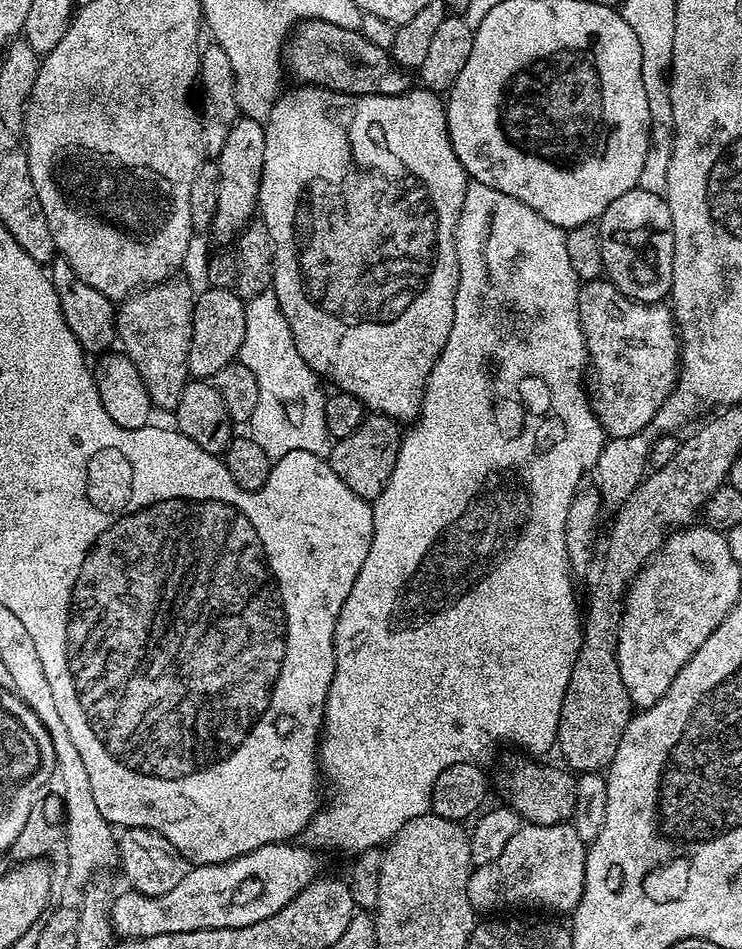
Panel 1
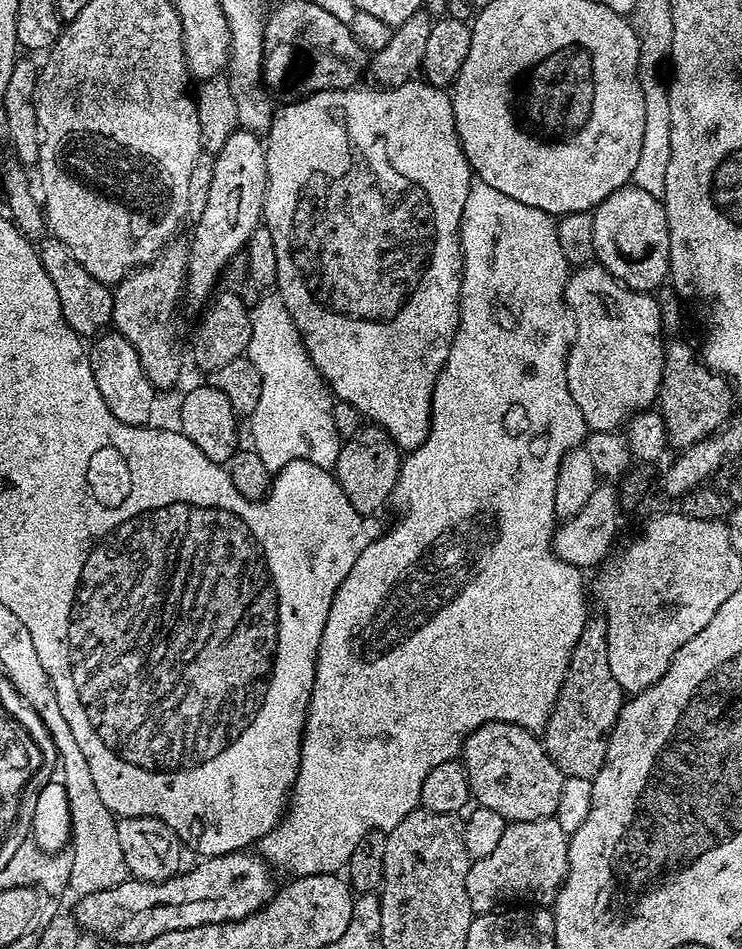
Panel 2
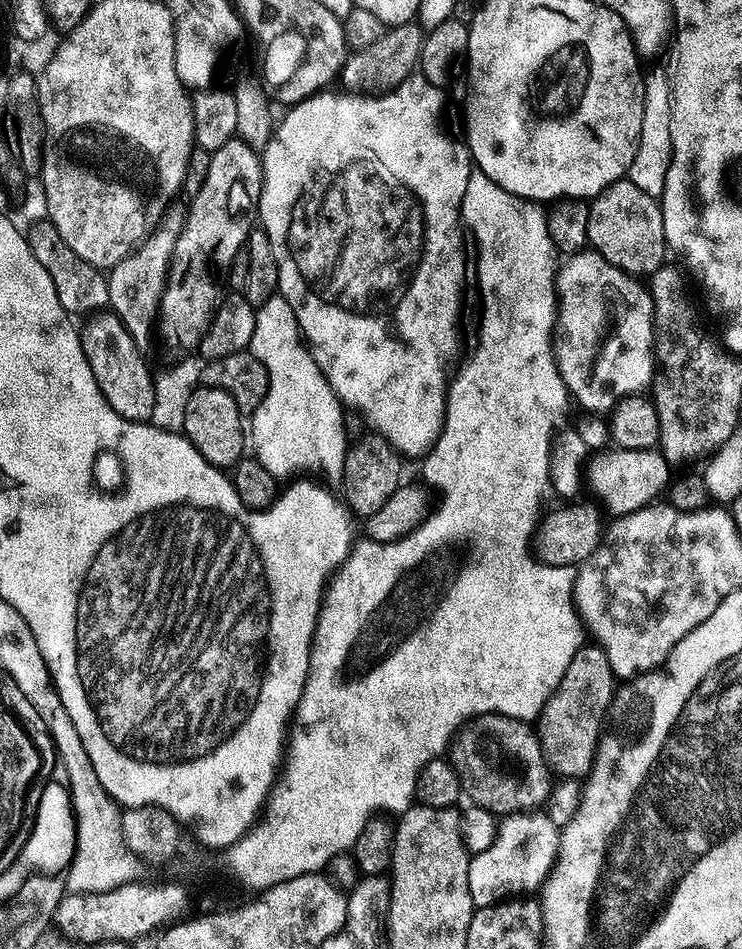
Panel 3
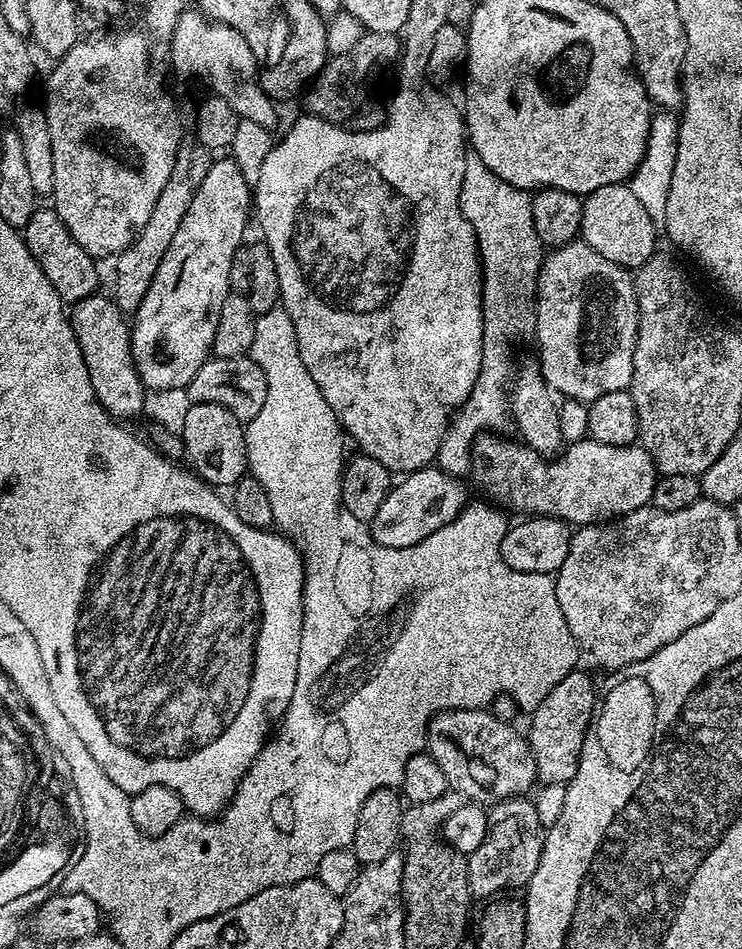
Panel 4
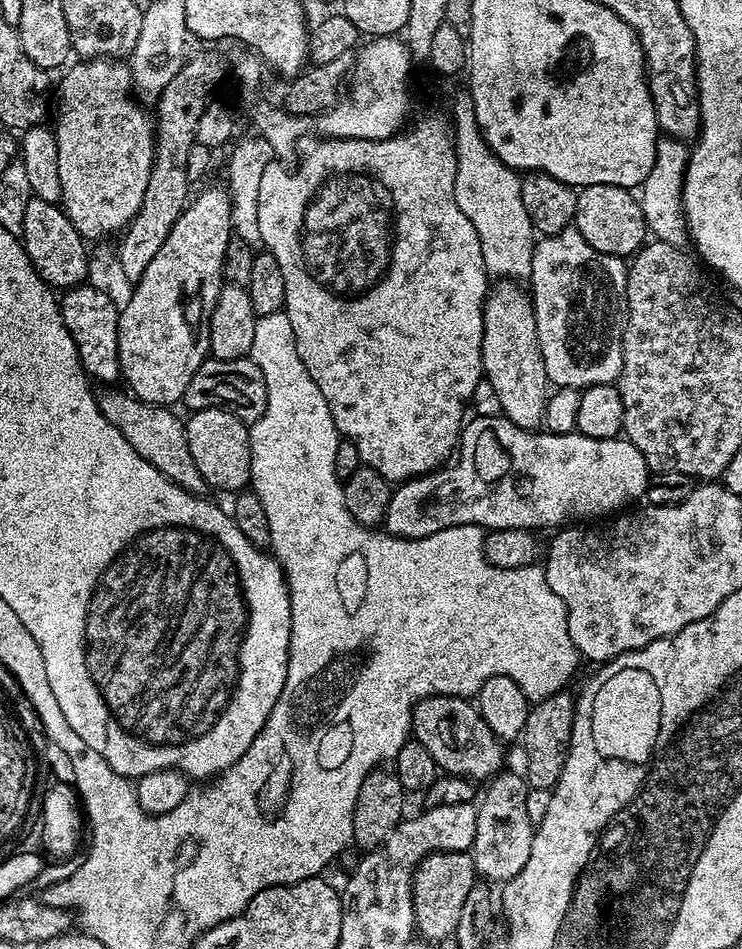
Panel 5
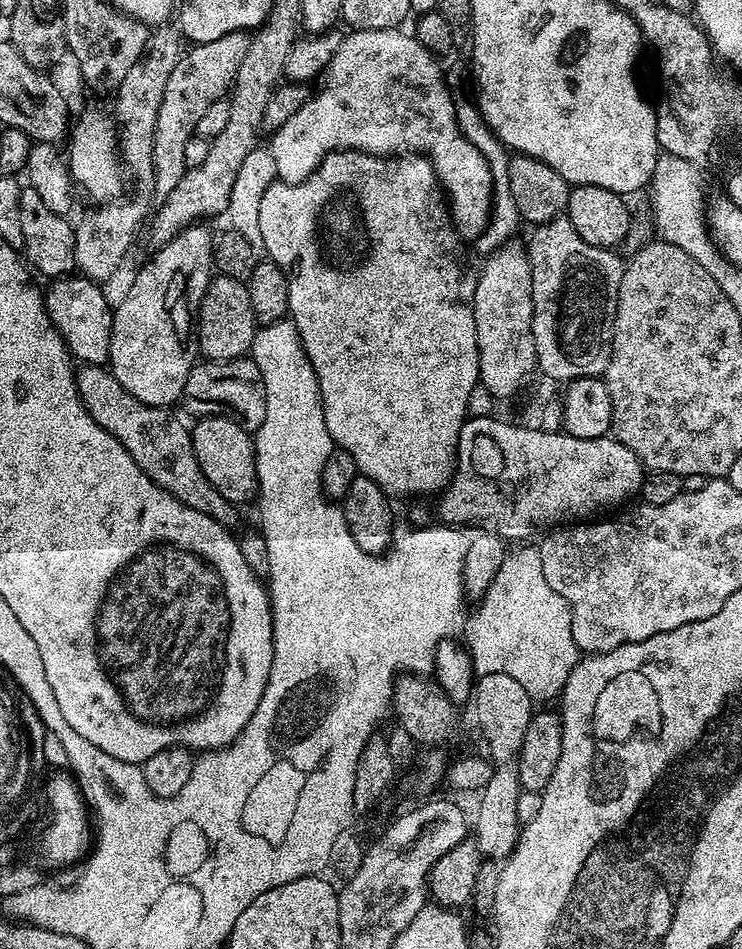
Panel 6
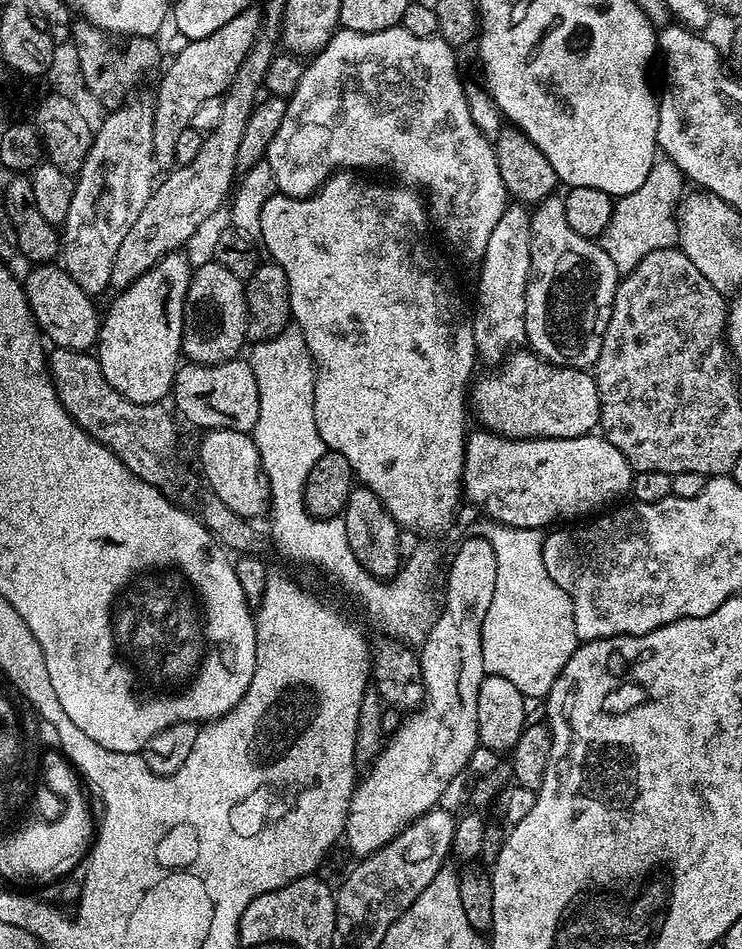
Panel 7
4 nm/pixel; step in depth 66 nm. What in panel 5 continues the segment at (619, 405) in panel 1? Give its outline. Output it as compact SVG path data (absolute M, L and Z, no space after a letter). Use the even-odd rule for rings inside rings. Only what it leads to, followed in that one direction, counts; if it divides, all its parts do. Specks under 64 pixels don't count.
M575 226L553 236L540 236L532 255L530 297L534 318L537 320L538 343L542 350L549 381L557 389L583 390L590 386L616 384L622 370L622 346L624 345L624 322L628 315L626 282L628 269L618 256L602 254L582 238Z

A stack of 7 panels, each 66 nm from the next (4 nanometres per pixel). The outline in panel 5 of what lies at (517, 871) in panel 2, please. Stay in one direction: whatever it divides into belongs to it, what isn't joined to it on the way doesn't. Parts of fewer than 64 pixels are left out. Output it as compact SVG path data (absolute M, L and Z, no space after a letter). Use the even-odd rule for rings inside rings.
M508 770L496 774L486 787L486 794L477 805L478 827L470 855L475 862L477 875L498 884L513 880L522 866L526 866L530 858L534 825L526 808L520 808L520 812L512 808L512 812L508 812Z

